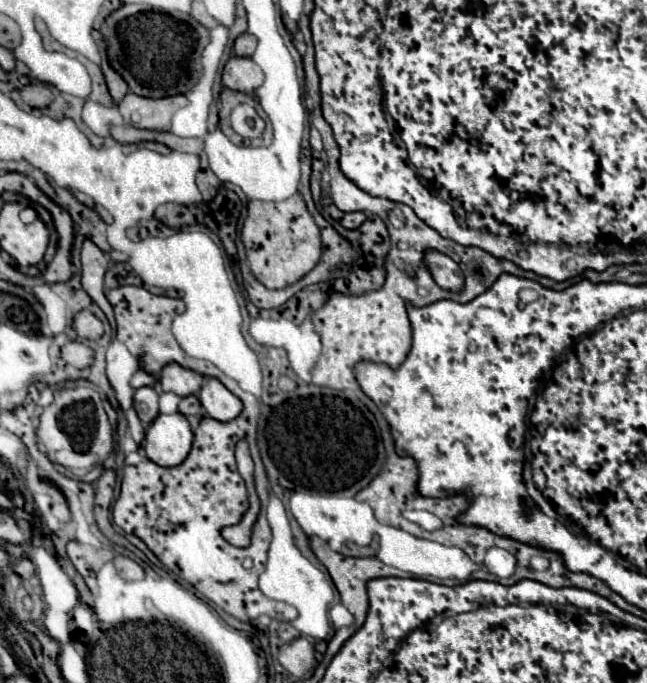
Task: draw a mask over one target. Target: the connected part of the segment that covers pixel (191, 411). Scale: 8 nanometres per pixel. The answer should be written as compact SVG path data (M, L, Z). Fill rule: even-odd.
M188 396L188 398L182 398L180 400L180 406L178 406L178 412L184 414L184 416L194 416L194 414L202 414L202 406L200 406L200 400L196 396Z

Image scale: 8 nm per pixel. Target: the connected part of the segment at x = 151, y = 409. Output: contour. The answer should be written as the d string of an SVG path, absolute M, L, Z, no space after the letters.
M152 386L138 388L134 394L134 410L144 426L148 426L160 412L158 412L158 394Z

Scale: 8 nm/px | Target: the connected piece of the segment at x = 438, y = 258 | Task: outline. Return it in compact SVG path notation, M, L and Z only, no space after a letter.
M424 250L424 262L434 278L434 282L440 288L446 290L460 290L464 284L464 276L460 266L448 258L446 254L440 254L438 250Z

